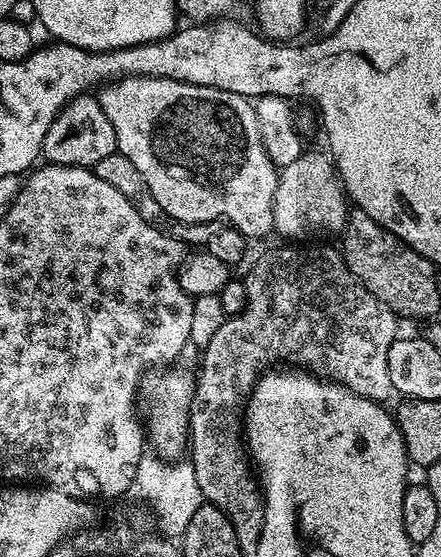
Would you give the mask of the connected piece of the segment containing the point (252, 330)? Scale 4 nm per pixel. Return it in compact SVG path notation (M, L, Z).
M288 245L292 247L278 247L275 251L270 251L267 255L262 255L258 259L258 264L250 271L250 276L245 276L246 284L246 304L244 309L238 315L232 315L223 318L222 324L215 329L210 335L210 340L206 343L206 348L202 351L202 368L198 367L196 371L196 386L194 389L194 399L214 399L222 391L225 383L231 383L236 390L242 393L249 392L254 386L260 372L269 368L277 359L284 359L298 369L305 369L319 377L325 377L335 383L339 383L342 387L347 387L350 391L355 391L360 397L365 399L373 399L375 401L386 401L389 395L392 395L394 386L392 385L392 377L388 377L388 349L392 349L394 340L399 338L398 331L399 320L393 311L385 307L376 297L372 297L372 293L368 293L368 289L364 289L364 285L358 283L358 278L354 276L348 269L348 265L342 260L342 252L337 246L334 247L296 247L300 245Z

